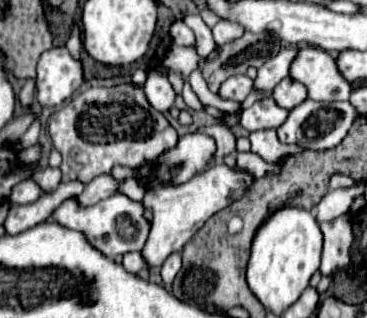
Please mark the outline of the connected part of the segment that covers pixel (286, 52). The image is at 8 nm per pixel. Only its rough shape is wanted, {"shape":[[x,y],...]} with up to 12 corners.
{"shape":[[298,48],[280,50],[278,56],[258,68],[254,88],[274,90],[290,76]]}

